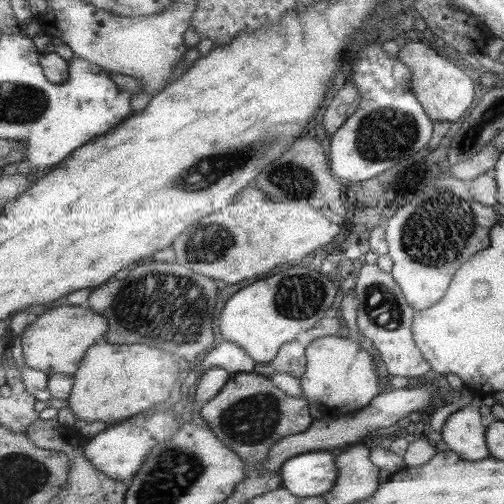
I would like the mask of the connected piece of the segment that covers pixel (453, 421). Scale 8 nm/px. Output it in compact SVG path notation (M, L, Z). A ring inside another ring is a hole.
M469 402L445 418L440 430L441 441L459 458L476 461L489 454L483 444L483 432L479 418L479 402Z

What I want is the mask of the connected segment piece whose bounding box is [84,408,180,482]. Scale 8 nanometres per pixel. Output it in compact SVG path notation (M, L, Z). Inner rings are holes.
M151 408L142 411L141 414L130 416L127 421L114 427L105 428L104 431L86 440L84 451L86 457L96 466L97 470L104 472L111 478L131 482L131 478L138 472L148 456L149 450L155 444L172 438L179 429L179 424L175 420L167 420L167 412L153 414L153 408Z

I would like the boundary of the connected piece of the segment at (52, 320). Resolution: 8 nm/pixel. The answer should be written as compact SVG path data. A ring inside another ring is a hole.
M61 305L32 318L23 332L26 366L48 373L75 376L82 360L94 345L105 339L110 323L105 316L97 314L89 305Z

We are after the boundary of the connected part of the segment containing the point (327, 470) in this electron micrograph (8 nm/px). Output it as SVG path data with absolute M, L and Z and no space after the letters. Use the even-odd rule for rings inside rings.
M309 451L295 455L288 458L277 472L282 480L281 487L299 498L327 493L334 488L336 478L338 478L335 458L327 451Z

